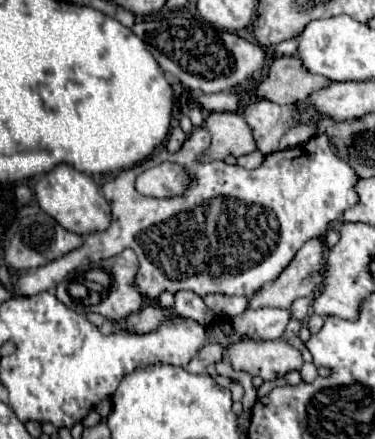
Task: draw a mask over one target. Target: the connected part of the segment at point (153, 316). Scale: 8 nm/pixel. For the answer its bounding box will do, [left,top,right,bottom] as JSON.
[129,306,179,334]

